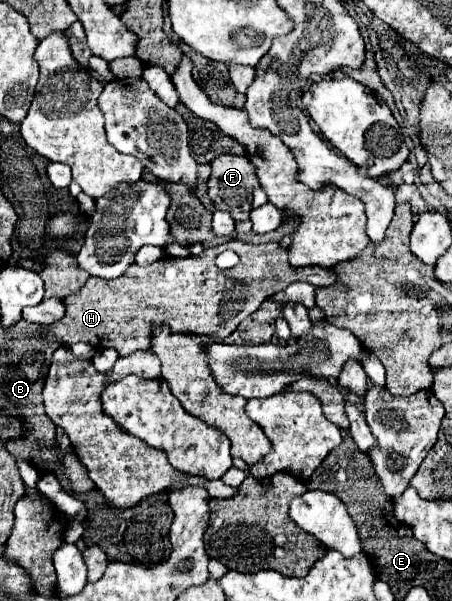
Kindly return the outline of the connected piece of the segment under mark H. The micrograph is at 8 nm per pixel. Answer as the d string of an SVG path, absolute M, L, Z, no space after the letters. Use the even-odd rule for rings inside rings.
M229 241L211 249L205 249L199 255L191 257L161 257L159 261L139 267L133 263L125 275L117 279L101 279L101 277L89 277L87 283L81 287L81 291L65 297L65 315L57 323L51 323L49 327L39 327L39 335L45 343L59 343L61 347L71 347L77 341L83 341L91 345L93 349L115 349L121 357L131 355L137 349L151 351L151 333L153 327L167 325L171 331L185 331L185 335L199 335L209 337L213 341L223 341L229 337L235 327L249 317L253 311L259 309L259 305L275 295L277 291L285 289L291 283L305 281L313 283L315 287L325 287L329 283L335 283L335 277L329 269L321 267L291 267L287 259L287 249L279 243L267 243L267 245L247 245L243 241ZM227 249L233 249L239 255L239 263L231 269L219 269L215 265L215 257Z

